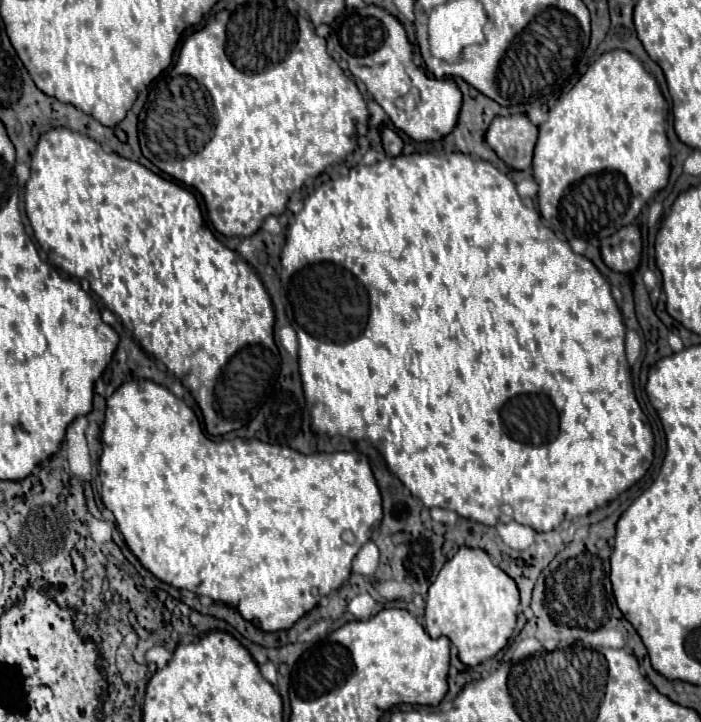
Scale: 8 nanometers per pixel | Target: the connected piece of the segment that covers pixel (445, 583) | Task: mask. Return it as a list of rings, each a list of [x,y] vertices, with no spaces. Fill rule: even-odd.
[[[459,548],[431,584],[425,602],[425,630],[431,638],[447,636],[459,650],[459,660],[477,666],[493,658],[511,638],[517,620],[519,592],[515,582],[497,568],[487,552],[475,548]]]

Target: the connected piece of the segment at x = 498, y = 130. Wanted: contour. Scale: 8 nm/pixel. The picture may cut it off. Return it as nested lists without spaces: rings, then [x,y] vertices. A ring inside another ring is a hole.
[[[523,114],[497,116],[491,122],[485,140],[507,166],[515,170],[531,168],[537,126],[533,126]]]

